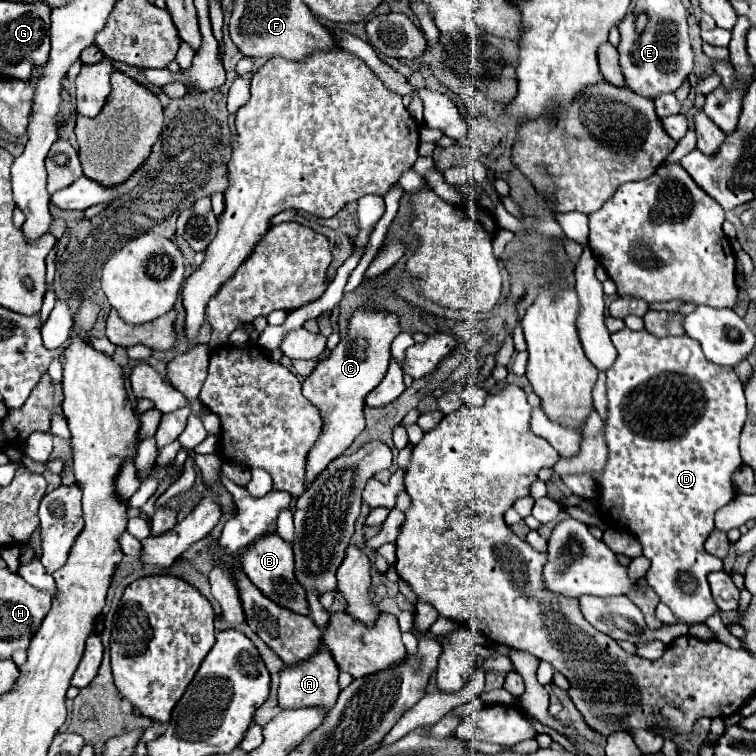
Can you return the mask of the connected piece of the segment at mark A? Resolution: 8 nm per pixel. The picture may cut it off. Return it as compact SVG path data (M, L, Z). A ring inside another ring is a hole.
M322 648L322 652L316 652L310 660L298 664L298 666L290 666L284 672L280 672L280 688L278 688L278 706L284 710L292 710L292 708L322 708L324 712L328 712L340 694L340 686L338 686L338 666L334 664L334 658L330 656L330 652L326 648Z

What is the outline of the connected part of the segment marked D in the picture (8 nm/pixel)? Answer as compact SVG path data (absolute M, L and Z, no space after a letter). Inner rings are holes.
M622 328L620 332L612 334L612 342L618 350L618 358L612 364L612 368L608 370L608 380L606 380L606 388L608 388L608 420L604 424L604 434L606 434L606 442L608 442L608 464L604 468L604 472L600 476L594 476L598 488L600 488L600 510L606 516L608 522L616 522L618 526L630 530L634 536L640 538L642 546L644 546L644 556L650 558L652 566L650 572L646 574L648 584L654 588L654 592L660 596L660 602L664 602L672 614L678 618L680 624L692 626L692 624L704 624L712 614L718 612L718 606L710 594L710 586L708 586L708 572L712 570L720 570L722 568L722 560L716 556L710 556L704 550L704 542L710 536L710 532L714 530L714 514L718 508L726 506L732 498L734 498L734 488L732 488L732 474L736 472L736 468L742 464L740 458L740 450L738 450L738 442L740 442L740 430L744 426L746 420L746 398L744 398L744 390L742 384L736 376L736 372L732 372L730 368L720 368L712 362L708 362L702 354L702 348L698 344L698 340L692 340L688 336L666 336L666 338L658 338L646 330L634 332L630 328Z

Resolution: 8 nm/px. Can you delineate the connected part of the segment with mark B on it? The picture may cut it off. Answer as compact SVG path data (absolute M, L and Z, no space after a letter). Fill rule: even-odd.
M278 534L272 536L264 536L260 538L246 554L244 554L244 562L242 562L242 570L246 572L246 576L252 580L254 586L258 586L262 590L262 594L266 598L270 598L272 602L276 602L282 608L288 608L296 614L310 614L308 608L308 600L306 600L306 590L298 584L296 576L294 576L294 552L292 546L288 542L284 542Z

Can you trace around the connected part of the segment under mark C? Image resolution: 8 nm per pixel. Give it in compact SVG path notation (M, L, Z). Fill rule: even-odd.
M358 308L348 322L348 336L344 336L330 356L320 360L316 370L304 380L302 394L318 406L322 416L322 432L306 458L306 486L310 486L316 476L364 430L364 398L382 382L392 358L390 344L400 332L398 314Z

